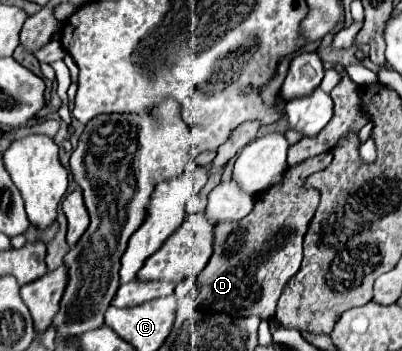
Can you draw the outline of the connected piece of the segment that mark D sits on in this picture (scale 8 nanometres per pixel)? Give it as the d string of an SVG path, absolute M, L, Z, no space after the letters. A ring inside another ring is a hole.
M324 152L320 156L308 158L292 168L286 170L282 182L266 190L258 196L254 210L238 220L238 222L218 222L216 224L216 242L214 242L214 254L208 262L208 266L200 272L200 304L204 304L206 310L214 312L226 312L230 316L260 316L260 318L272 318L276 310L278 296L286 282L296 274L302 262L302 242L304 234L308 230L308 224L316 212L320 194L314 188L306 188L304 182L310 174L324 170L332 162L332 152Z

